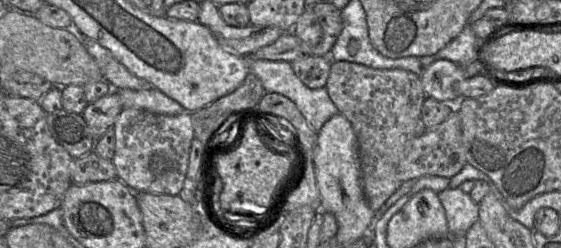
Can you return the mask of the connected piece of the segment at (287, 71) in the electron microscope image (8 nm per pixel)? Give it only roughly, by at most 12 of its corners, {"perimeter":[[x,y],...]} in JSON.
{"perimeter":[[244,57],[266,93],[289,98],[319,132],[340,113],[326,87],[311,89],[291,63]]}

